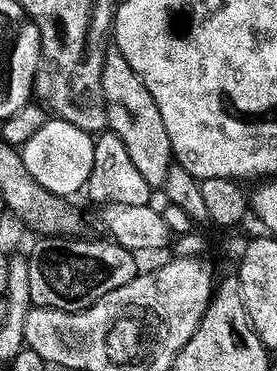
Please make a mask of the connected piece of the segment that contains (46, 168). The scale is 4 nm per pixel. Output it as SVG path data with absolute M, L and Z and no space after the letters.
M49 118L42 124L41 128L37 130L37 133L33 134L33 136L27 139L21 146L20 156L25 162L25 168L29 171L29 174L33 175L34 180L37 181L39 185L56 196L69 198L71 197L70 195L77 190L82 191L86 187L89 173L93 168L94 149L94 137L90 133L64 120Z

